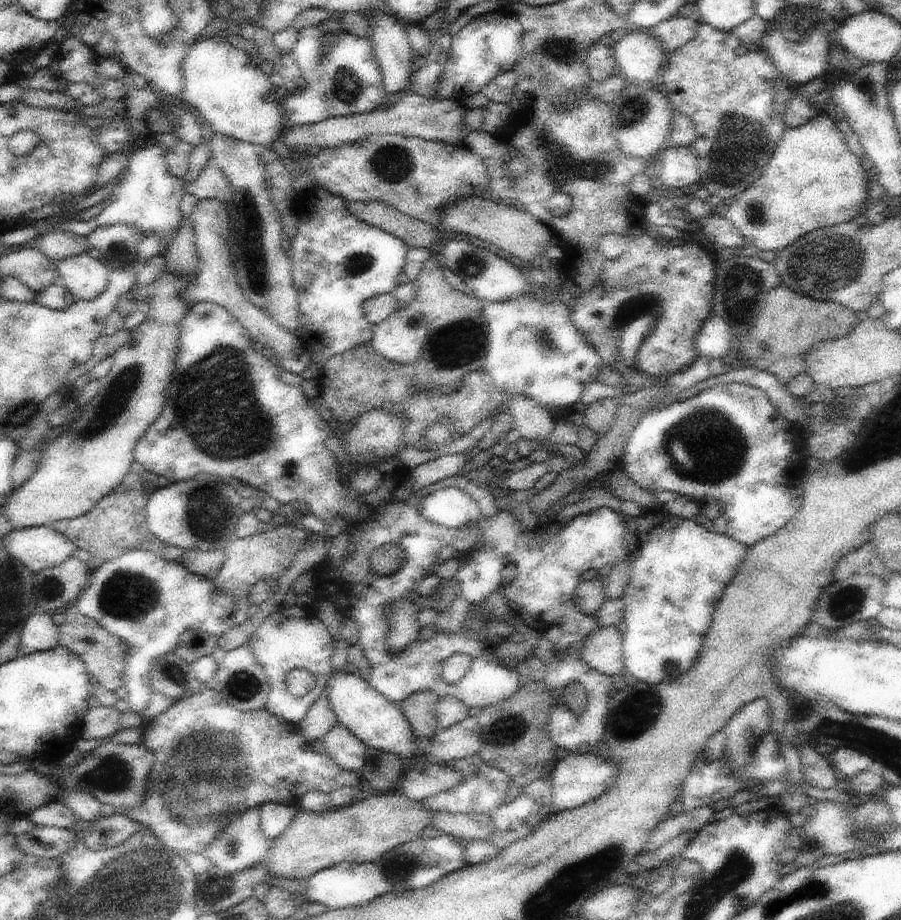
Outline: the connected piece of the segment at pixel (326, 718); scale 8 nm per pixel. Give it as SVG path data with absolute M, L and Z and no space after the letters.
M324 689L324 692L314 702L308 714L299 722L298 726L306 742L312 743L328 734L336 723L338 723L338 719L334 712L330 710L327 692Z

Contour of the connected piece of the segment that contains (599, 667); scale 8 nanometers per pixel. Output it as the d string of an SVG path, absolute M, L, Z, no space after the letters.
M597 626L586 639L581 655L590 668L608 676L623 674L626 670L623 633L613 626Z

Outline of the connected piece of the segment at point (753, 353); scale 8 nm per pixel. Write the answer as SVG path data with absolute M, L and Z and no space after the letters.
M781 284L767 294L766 302L764 302L761 313L756 319L756 324L748 333L748 338L742 346L743 355L747 358L747 366L771 372L781 380L783 385L787 386L792 378L807 370L806 359L817 342L848 336L858 326L860 321L857 312L843 304L834 301L811 299Z

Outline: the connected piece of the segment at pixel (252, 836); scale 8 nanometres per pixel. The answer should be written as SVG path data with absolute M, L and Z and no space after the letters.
M253 806L244 816L234 820L204 854L216 866L232 874L254 868L269 853L270 839L260 824L261 807Z

